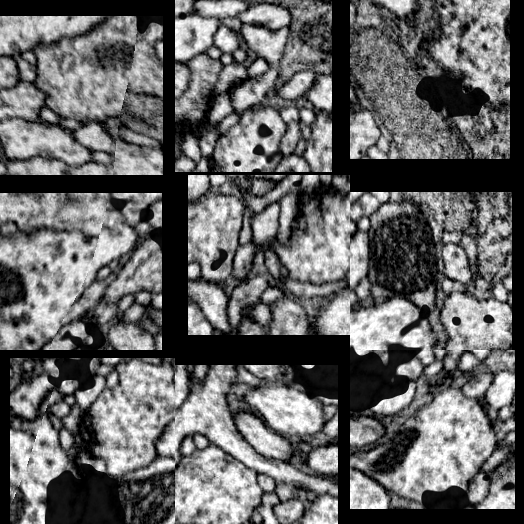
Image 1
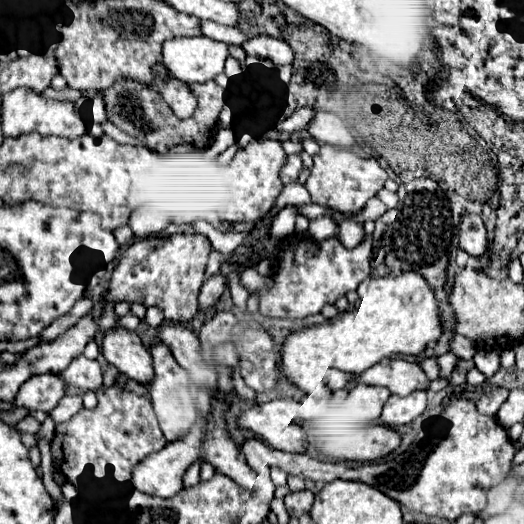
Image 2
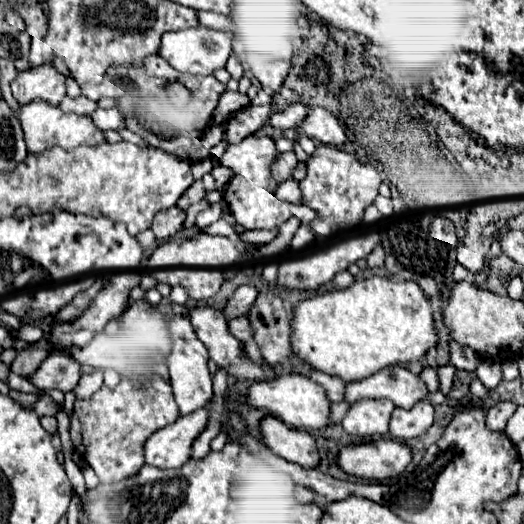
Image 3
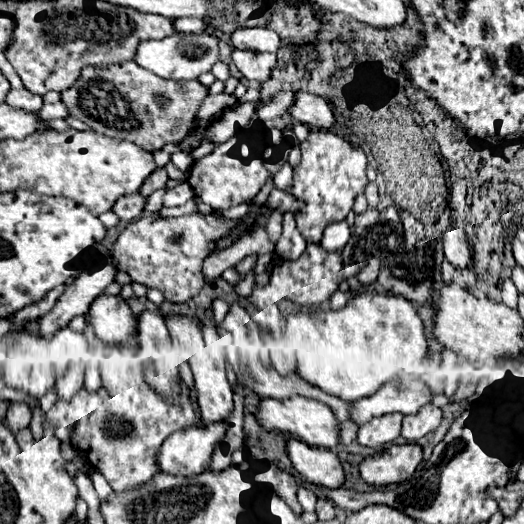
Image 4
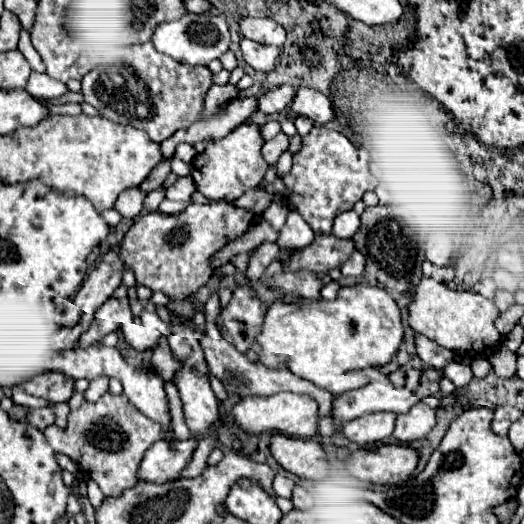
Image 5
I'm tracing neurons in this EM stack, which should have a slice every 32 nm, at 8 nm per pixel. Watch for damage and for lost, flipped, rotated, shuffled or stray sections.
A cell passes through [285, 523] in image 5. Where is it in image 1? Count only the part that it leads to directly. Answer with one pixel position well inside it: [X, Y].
[287, 513]

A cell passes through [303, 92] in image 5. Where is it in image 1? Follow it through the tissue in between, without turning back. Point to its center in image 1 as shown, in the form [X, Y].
[326, 94]

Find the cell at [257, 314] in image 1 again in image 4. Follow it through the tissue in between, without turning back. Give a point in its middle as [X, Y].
[210, 334]

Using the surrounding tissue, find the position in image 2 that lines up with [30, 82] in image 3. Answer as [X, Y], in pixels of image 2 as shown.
[13, 74]

